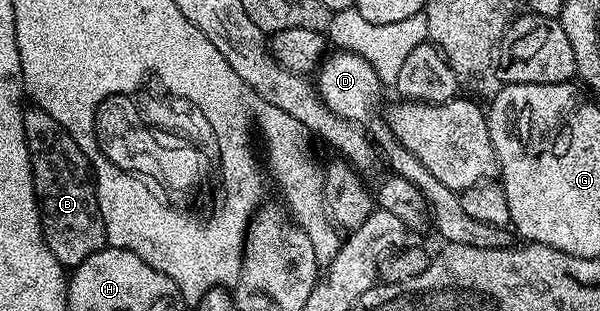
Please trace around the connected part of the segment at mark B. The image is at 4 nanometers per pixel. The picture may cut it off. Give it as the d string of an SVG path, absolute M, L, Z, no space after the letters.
M25 107L24 133L44 240L64 269L74 269L106 244L92 169L78 142L46 110Z

